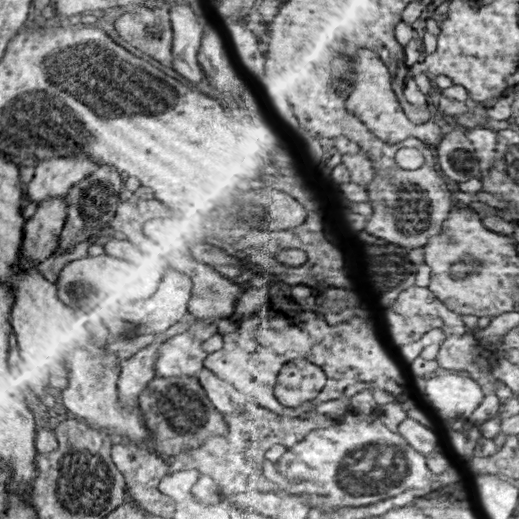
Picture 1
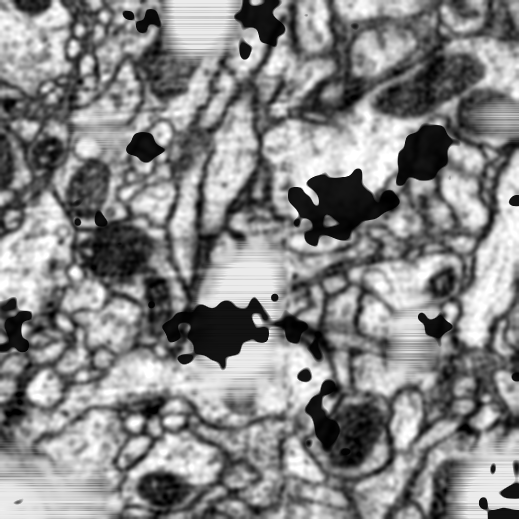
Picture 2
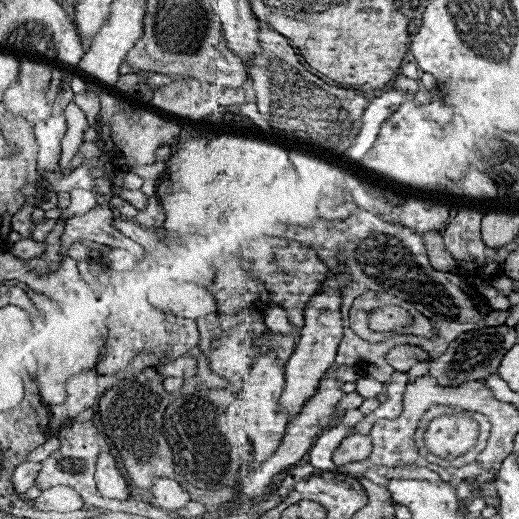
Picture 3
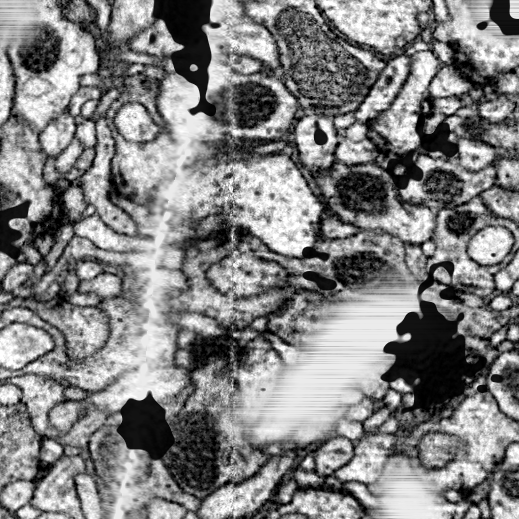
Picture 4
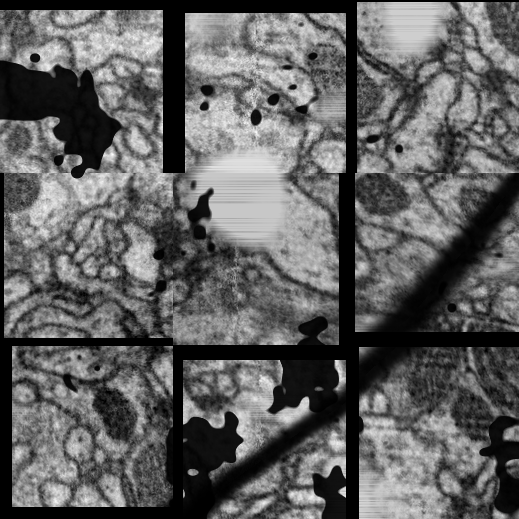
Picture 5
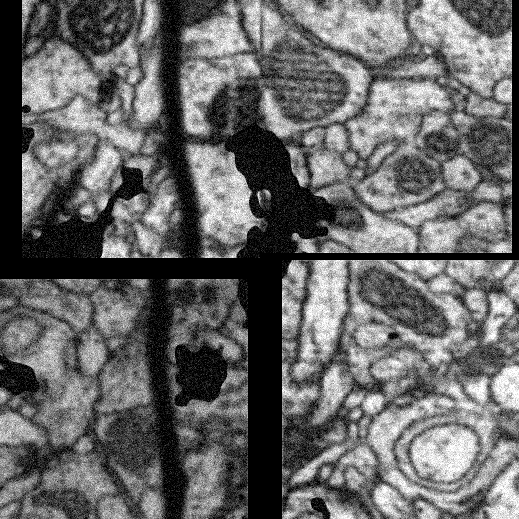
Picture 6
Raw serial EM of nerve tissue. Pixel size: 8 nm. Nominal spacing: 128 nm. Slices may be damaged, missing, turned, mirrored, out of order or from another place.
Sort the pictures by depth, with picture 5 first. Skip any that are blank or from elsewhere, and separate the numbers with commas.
5, 4, 3, 6, 2, 1

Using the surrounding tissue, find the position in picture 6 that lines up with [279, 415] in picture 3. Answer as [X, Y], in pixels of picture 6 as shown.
[234, 452]

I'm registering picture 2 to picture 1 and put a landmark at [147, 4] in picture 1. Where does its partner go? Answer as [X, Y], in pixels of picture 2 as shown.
[389, 10]

